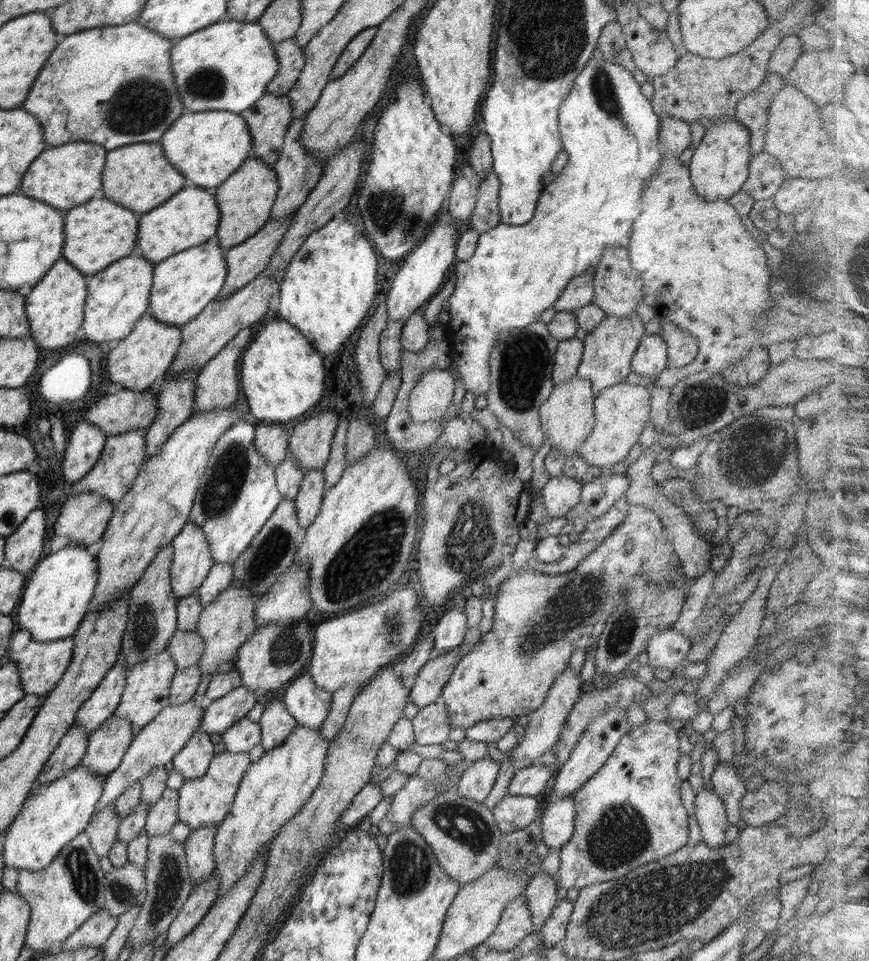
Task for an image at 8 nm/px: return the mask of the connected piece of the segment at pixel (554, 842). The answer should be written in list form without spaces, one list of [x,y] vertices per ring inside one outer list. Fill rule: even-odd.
[[[570,796],[549,803],[541,818],[544,844],[552,850],[564,846],[572,836],[575,814],[575,802]]]

